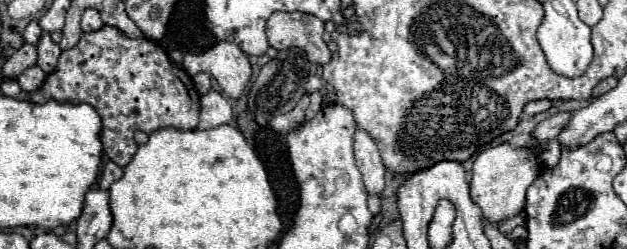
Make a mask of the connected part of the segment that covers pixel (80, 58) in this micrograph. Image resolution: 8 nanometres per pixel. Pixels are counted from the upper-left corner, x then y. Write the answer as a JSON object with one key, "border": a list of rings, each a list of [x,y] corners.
{"border":[[[103,26],[101,30],[95,32],[85,32],[81,36],[81,40],[77,42],[77,46],[61,52],[59,64],[55,68],[55,72],[51,72],[43,86],[35,92],[31,92],[31,100],[37,104],[49,102],[49,100],[57,100],[57,102],[85,102],[89,106],[93,106],[97,110],[97,114],[101,116],[101,142],[103,142],[103,152],[119,166],[125,166],[131,156],[137,150],[137,144],[133,140],[133,134],[137,130],[143,132],[155,132],[159,128],[165,126],[175,126],[181,130],[193,130],[197,128],[199,122],[199,94],[195,90],[195,84],[191,80],[191,76],[175,66],[169,56],[165,54],[165,50],[161,46],[157,46],[151,40],[145,38],[127,38],[125,34],[121,34],[117,28],[111,26]]]}

